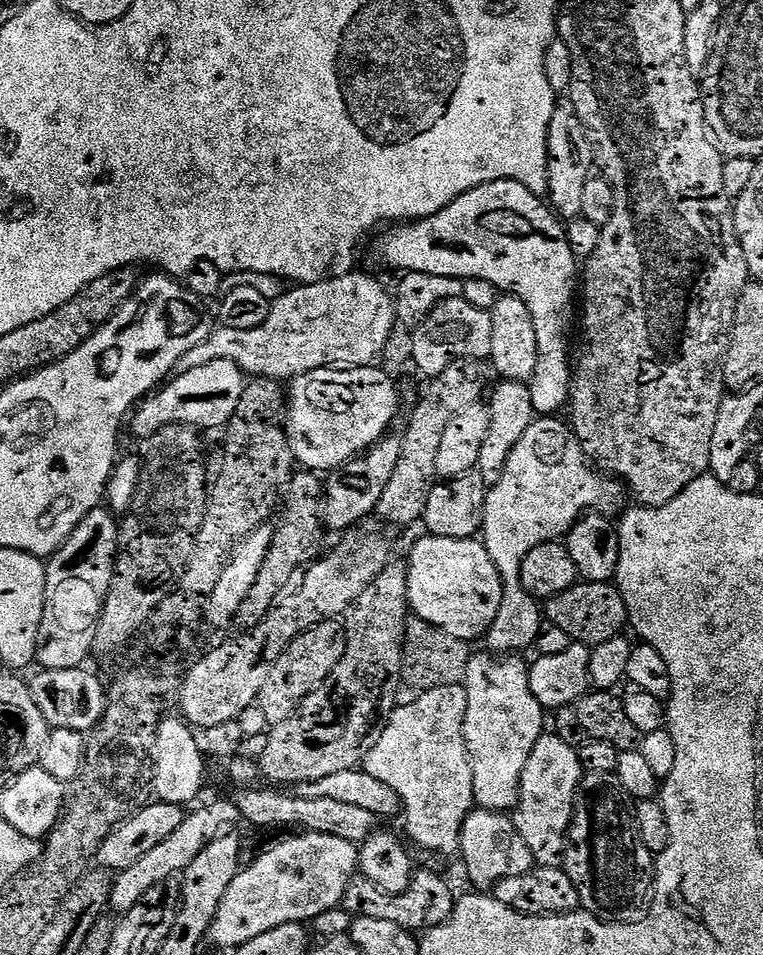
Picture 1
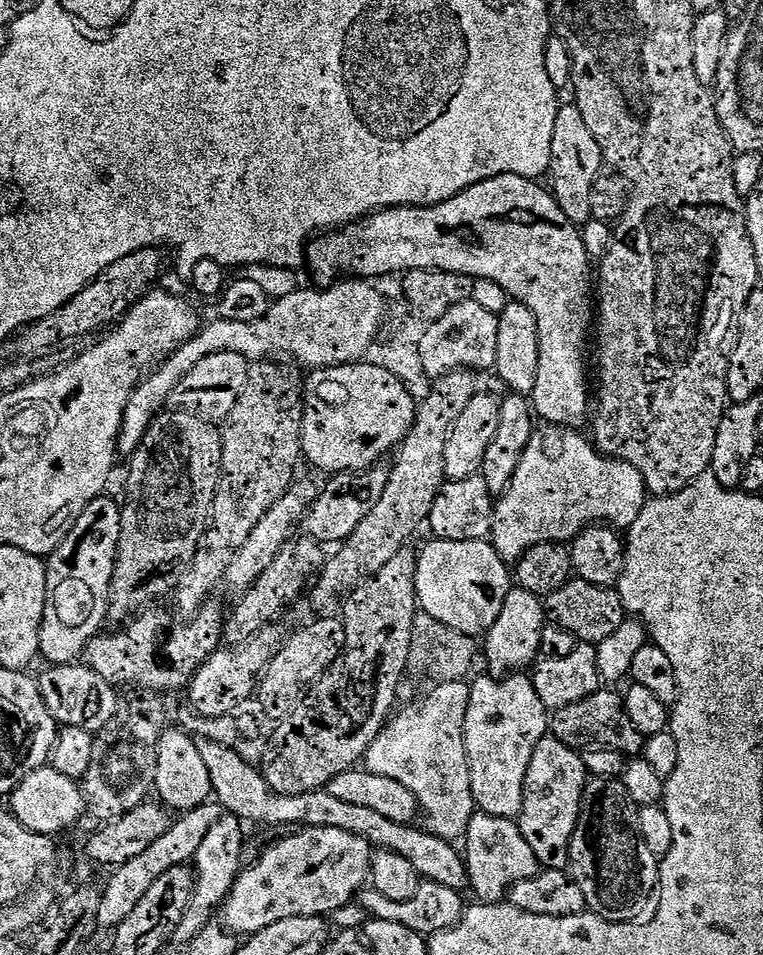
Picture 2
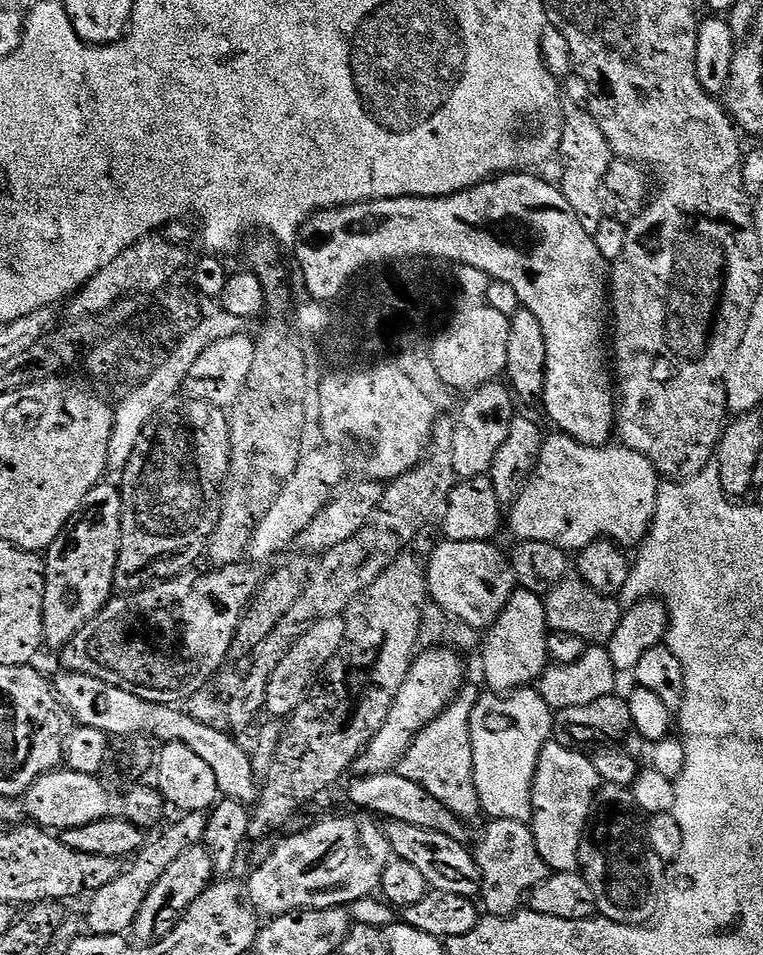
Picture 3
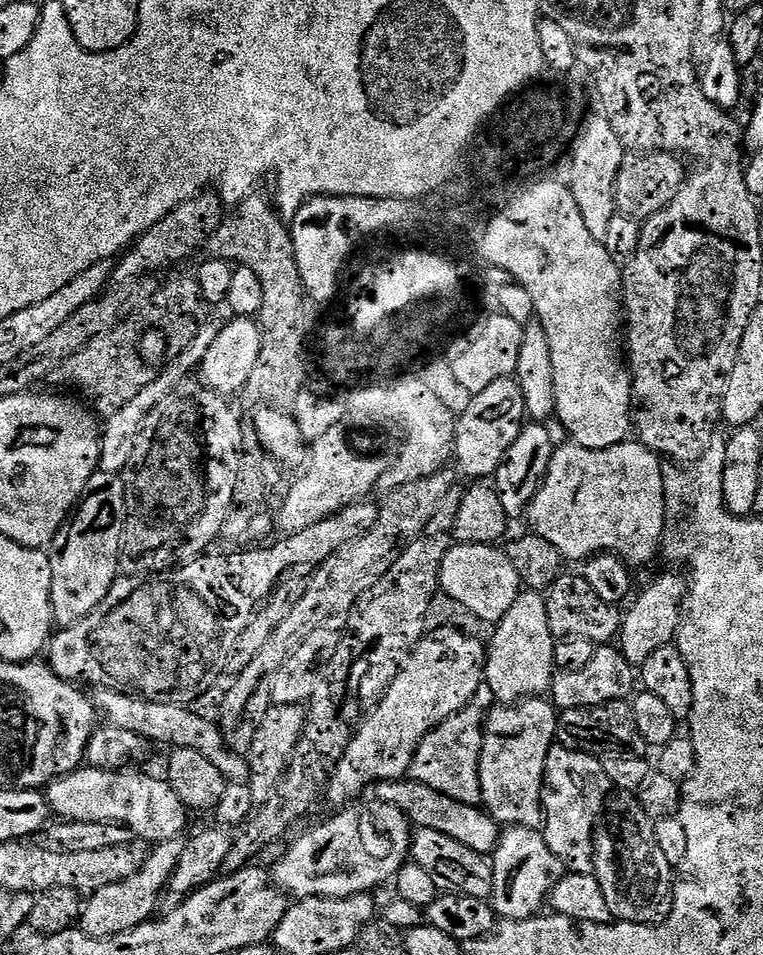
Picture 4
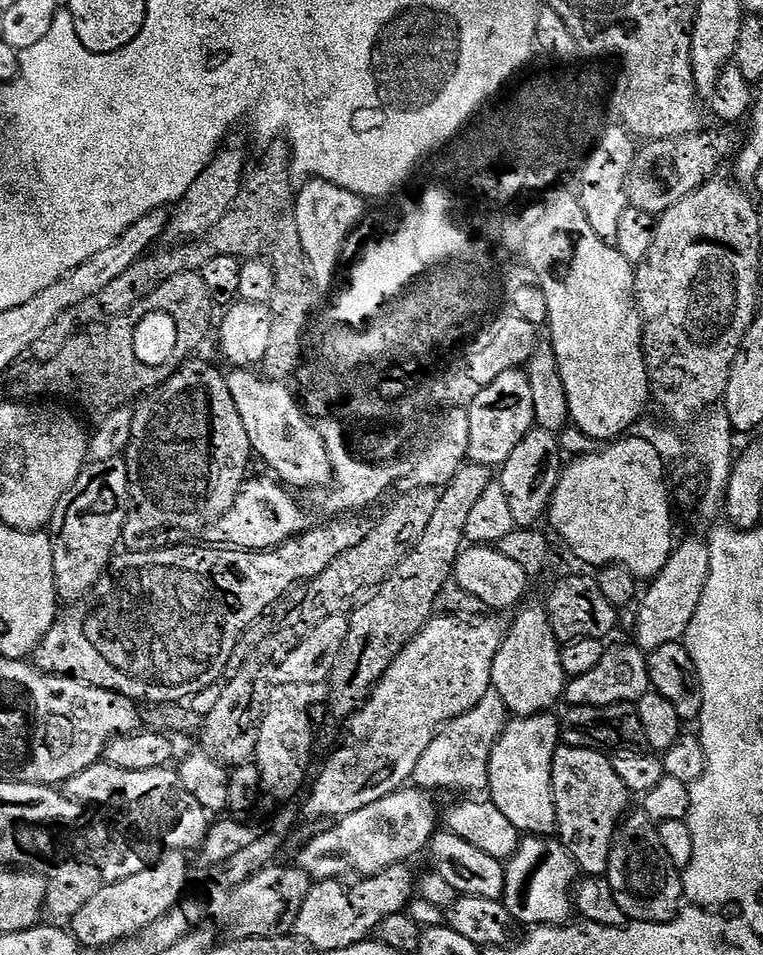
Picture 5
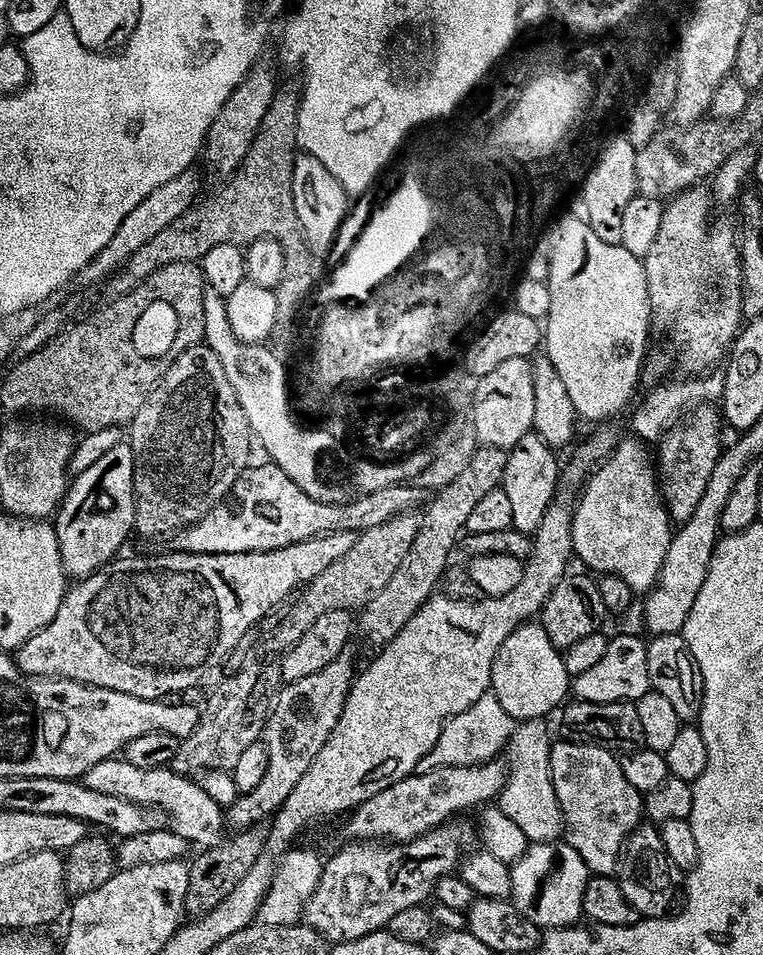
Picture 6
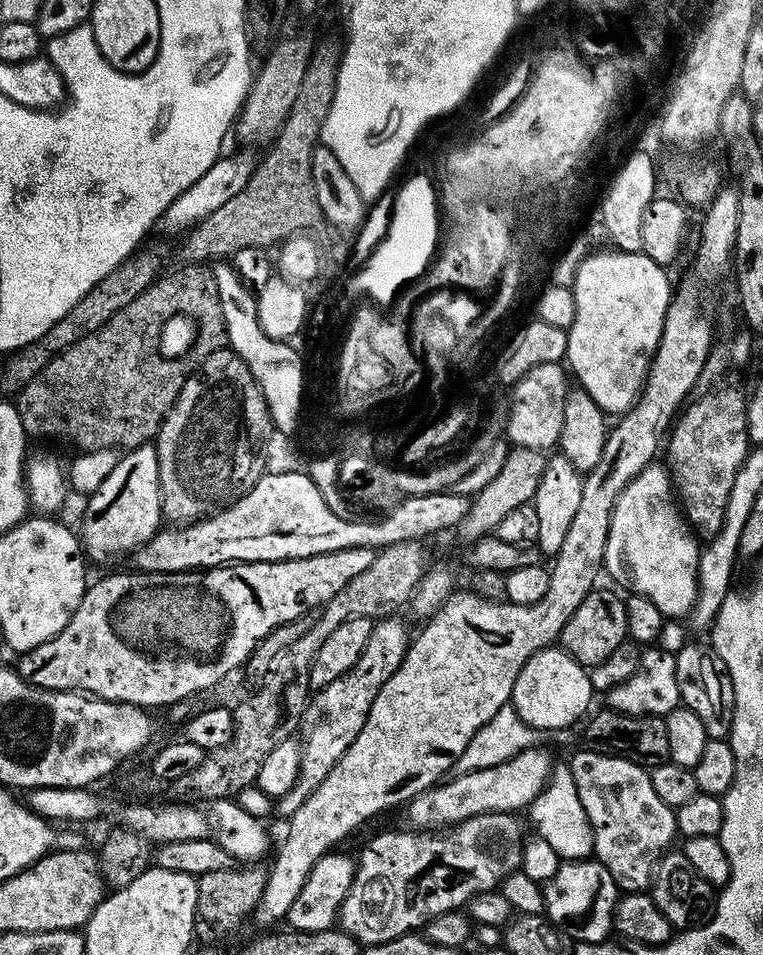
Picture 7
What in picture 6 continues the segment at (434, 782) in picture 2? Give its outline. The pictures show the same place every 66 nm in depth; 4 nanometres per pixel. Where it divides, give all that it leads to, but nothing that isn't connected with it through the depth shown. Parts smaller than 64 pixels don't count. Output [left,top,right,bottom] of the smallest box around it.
[421,691,518,773]

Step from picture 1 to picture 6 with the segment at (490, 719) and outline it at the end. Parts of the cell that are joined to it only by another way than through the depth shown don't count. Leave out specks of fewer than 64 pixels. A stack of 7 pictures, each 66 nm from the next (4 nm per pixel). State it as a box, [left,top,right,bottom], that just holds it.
[498,720,562,846]

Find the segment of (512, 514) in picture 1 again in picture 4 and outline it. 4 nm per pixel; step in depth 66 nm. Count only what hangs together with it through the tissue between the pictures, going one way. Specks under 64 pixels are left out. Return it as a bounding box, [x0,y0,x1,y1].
[526,442,664,565]

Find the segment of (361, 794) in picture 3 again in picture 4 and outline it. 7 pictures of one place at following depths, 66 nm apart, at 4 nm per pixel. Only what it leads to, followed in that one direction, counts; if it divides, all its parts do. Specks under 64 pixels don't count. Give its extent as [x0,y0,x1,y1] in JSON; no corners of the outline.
[374,778,500,854]

